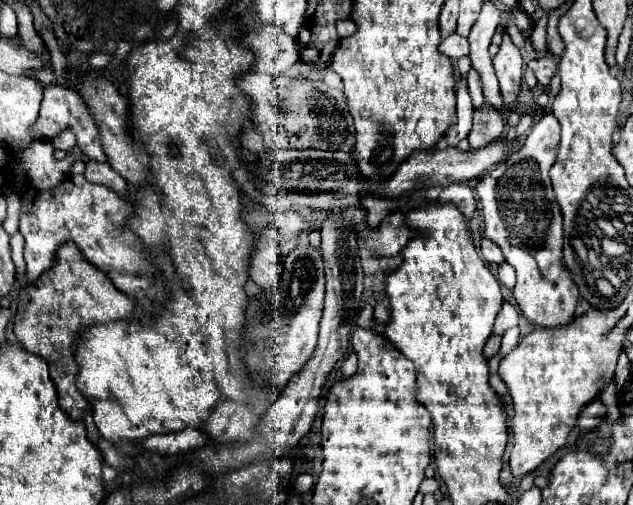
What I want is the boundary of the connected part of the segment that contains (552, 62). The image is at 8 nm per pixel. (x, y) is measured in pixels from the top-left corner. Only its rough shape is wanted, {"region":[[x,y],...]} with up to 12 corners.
{"region":[[547,54],[529,60],[527,66],[535,72],[539,84],[549,86],[557,74],[559,58]]}

